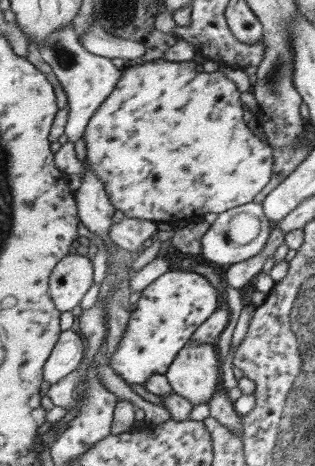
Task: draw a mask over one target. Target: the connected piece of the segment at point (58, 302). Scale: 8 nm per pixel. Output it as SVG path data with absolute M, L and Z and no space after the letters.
M75 254L65 256L52 269L49 276L49 295L60 312L72 311L92 286L92 260Z

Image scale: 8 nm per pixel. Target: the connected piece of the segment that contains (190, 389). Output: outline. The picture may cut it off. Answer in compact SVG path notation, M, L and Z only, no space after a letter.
M189 341L166 372L173 391L192 404L208 403L222 382L216 344L196 345Z

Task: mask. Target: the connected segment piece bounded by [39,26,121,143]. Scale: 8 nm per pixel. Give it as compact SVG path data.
M73 26L52 33L51 37L39 46L39 51L42 55L41 59L50 66L51 72L55 74L66 94L69 102L66 106L69 119L65 126L65 133L69 140L75 143L84 134L86 125L96 109L112 94L112 90L120 80L121 70L112 63L111 58L89 53L76 35Z

